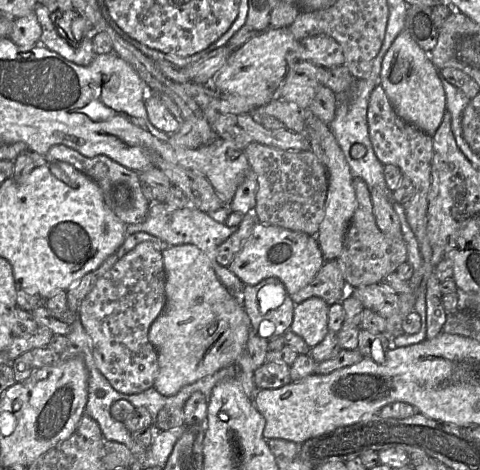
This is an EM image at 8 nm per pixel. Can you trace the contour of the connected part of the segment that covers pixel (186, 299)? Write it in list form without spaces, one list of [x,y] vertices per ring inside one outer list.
[[[182,244],[170,246],[163,250],[162,257],[165,270],[166,303],[162,313],[155,319],[149,328],[148,340],[154,346],[158,354],[159,369],[154,381],[154,388],[163,396],[174,396],[184,386],[195,383],[206,376],[212,375],[224,367],[234,365],[235,361],[246,350],[246,344],[250,332],[250,319],[247,316],[240,299],[220,282],[206,255],[195,245]]]

